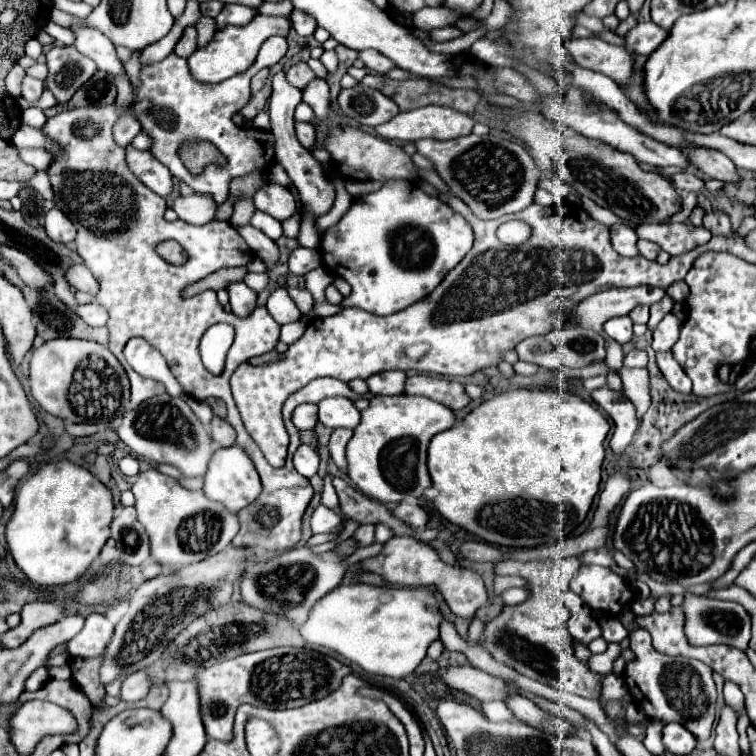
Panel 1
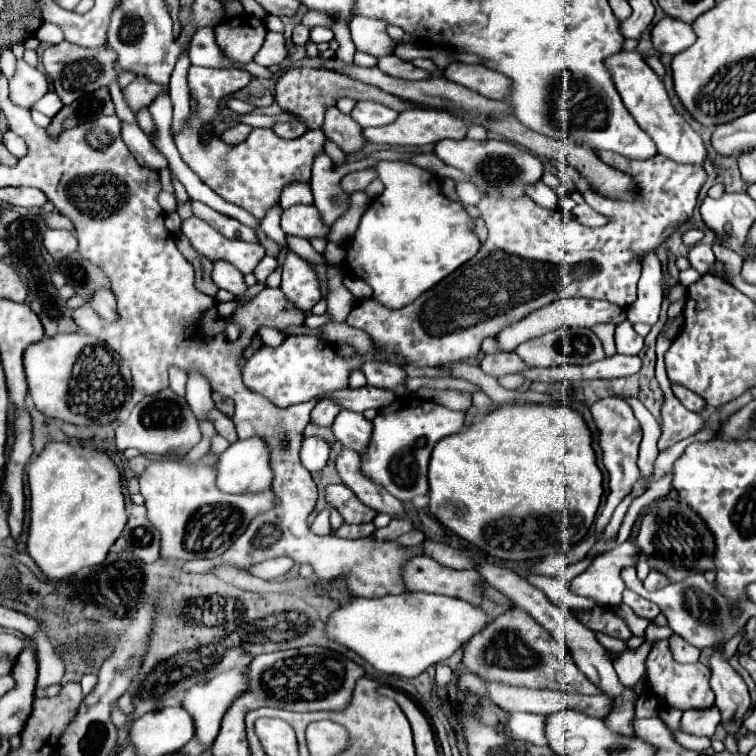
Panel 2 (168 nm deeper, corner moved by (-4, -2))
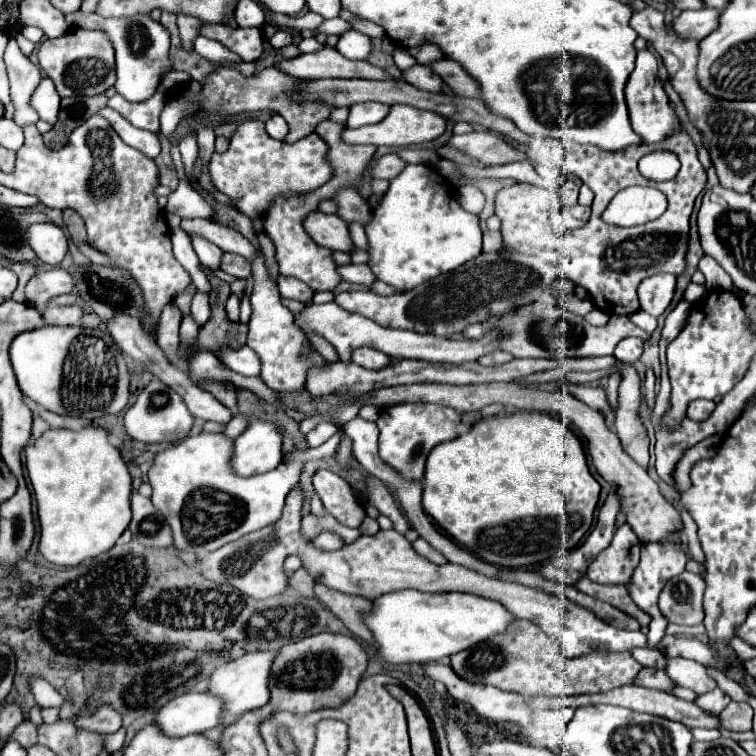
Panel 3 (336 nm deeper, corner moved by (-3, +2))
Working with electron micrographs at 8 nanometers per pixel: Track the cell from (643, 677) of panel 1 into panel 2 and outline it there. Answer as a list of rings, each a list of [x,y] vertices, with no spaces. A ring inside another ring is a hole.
[[[658,641],[654,643],[648,659],[648,675],[646,675],[646,683],[650,687],[650,691],[666,705],[666,707],[674,707],[680,711],[686,709],[708,709],[710,705],[714,705],[714,693],[708,685],[710,679],[710,669],[704,663],[692,663],[692,665],[684,665],[684,663],[676,663],[672,659],[672,653],[666,649],[666,641]]]

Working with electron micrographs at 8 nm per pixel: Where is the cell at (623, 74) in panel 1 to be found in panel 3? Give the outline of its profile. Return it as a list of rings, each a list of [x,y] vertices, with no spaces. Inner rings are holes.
[[[648,49],[637,51],[635,71],[631,73],[631,77],[627,81],[625,99],[627,99],[633,131],[643,139],[643,143],[657,143],[675,131],[677,117],[663,91],[663,83],[658,75],[658,60]]]

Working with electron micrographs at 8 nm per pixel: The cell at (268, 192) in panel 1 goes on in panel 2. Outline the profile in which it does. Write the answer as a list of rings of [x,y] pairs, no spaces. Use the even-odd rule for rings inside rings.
[[[292,205],[282,211],[282,231],[288,235],[298,235],[304,239],[326,237],[328,227],[320,221],[314,205]]]

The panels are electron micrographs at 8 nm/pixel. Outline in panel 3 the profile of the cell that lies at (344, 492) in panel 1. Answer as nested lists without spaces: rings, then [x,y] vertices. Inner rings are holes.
[[[321,469],[313,475],[313,487],[321,497],[325,511],[333,515],[341,525],[345,527],[361,525],[365,509],[357,503],[351,485],[343,477],[335,475],[333,471]]]

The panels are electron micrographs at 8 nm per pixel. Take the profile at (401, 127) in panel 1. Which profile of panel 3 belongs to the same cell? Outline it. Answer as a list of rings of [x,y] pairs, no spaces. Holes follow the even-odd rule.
[[[393,105],[389,115],[377,123],[377,125],[365,125],[361,129],[345,129],[341,133],[341,139],[345,143],[357,145],[357,143],[367,143],[367,145],[385,145],[385,147],[405,147],[405,145],[417,145],[417,143],[425,143],[425,141],[433,141],[437,139],[447,127],[445,117],[433,113],[433,111],[421,111],[415,109],[411,105]]]

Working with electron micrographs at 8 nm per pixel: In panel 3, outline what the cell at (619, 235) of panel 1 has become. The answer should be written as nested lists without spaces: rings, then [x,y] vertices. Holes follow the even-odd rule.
[[[661,273],[661,275],[653,275],[653,277],[645,279],[639,285],[641,309],[659,317],[673,299],[675,283],[677,283],[677,277],[669,275],[669,273]]]

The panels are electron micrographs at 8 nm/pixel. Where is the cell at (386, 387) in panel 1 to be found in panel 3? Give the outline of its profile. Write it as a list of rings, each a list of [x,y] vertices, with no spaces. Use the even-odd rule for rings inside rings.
[[[361,347],[361,349],[355,349],[351,353],[351,361],[361,365],[361,367],[367,367],[367,369],[383,369],[391,363],[391,357],[377,351],[377,349],[369,349],[369,347]]]

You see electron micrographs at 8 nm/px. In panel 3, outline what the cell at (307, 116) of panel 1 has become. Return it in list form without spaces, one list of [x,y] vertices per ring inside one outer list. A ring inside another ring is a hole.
[[[273,115],[273,117],[267,119],[265,129],[267,129],[269,137],[273,137],[273,139],[283,139],[285,133],[287,133],[287,123],[285,123],[285,119],[283,119],[281,115]]]

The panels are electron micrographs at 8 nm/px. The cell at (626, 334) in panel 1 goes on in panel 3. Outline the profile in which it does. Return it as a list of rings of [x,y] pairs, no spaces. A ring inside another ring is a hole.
[[[627,337],[625,341],[619,341],[615,349],[617,361],[623,363],[635,363],[641,359],[641,355],[643,355],[643,339],[639,337]]]

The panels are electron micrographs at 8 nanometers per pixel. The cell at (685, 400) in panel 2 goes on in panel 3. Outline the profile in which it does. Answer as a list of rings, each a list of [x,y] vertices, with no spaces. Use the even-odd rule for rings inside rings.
[[[695,399],[689,403],[689,409],[687,409],[687,417],[693,419],[693,421],[705,421],[709,417],[709,413],[713,413],[715,409],[715,403],[713,401],[707,401],[707,399]]]

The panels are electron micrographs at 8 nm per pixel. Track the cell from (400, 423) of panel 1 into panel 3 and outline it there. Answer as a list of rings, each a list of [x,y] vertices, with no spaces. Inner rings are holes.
[[[403,403],[403,405],[381,409],[381,415],[377,419],[377,427],[381,431],[379,455],[385,463],[397,469],[405,479],[423,479],[429,451],[443,441],[455,439],[459,423],[461,423],[461,415],[455,409],[443,405]]]

